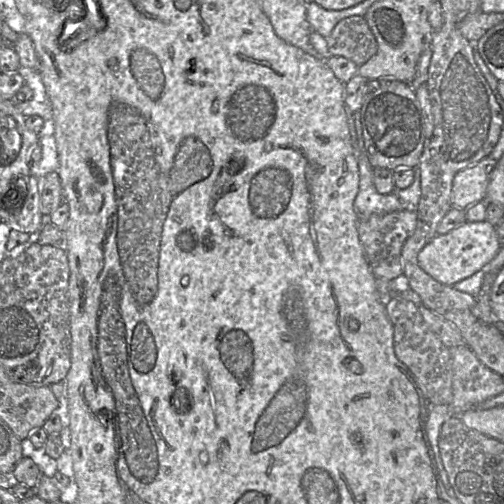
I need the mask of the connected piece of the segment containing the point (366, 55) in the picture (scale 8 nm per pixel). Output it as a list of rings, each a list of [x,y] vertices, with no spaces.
[[[365,17],[342,19],[325,38],[331,56],[340,56],[357,66],[366,63],[377,52],[377,41]]]

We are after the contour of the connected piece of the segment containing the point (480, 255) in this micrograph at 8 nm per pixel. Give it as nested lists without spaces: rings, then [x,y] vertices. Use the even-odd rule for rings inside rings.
[[[488,221],[465,222],[447,234],[435,235],[419,252],[418,264],[439,283],[453,286],[485,269],[500,249],[495,226]]]

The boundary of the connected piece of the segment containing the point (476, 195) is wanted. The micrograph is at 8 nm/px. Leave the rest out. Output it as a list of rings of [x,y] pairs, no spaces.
[[[489,157],[459,171],[452,183],[453,208],[466,210],[474,203],[485,201],[491,174],[497,162]]]

